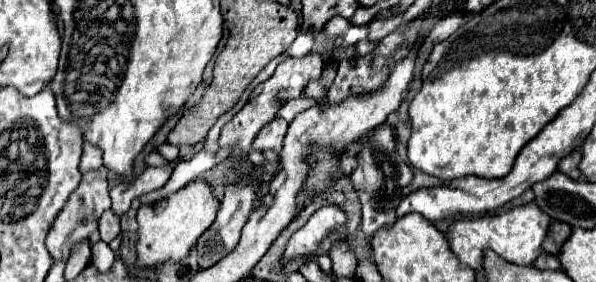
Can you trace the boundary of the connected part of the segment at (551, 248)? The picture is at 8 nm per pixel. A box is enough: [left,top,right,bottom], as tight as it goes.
[542,222,572,256]

